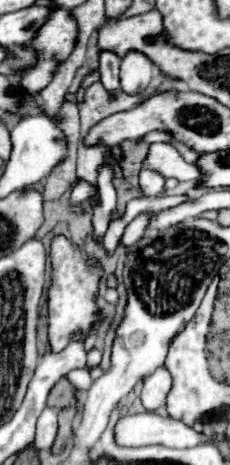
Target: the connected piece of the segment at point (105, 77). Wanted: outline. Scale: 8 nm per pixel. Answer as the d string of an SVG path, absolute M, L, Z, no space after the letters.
M100 53L100 79L108 89L120 89L120 79L118 79L118 71L120 71L120 57L116 57L114 53Z

